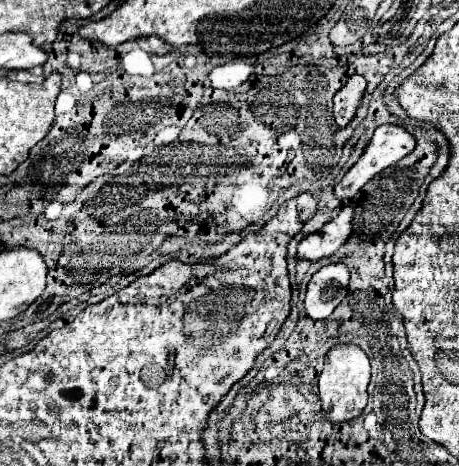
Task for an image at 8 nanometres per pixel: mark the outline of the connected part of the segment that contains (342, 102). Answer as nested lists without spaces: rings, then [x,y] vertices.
[[[350,76],[350,80],[346,82],[344,88],[340,88],[334,96],[334,120],[338,128],[346,128],[350,124],[350,120],[354,118],[360,100],[364,96],[366,90],[366,80],[364,76]]]

